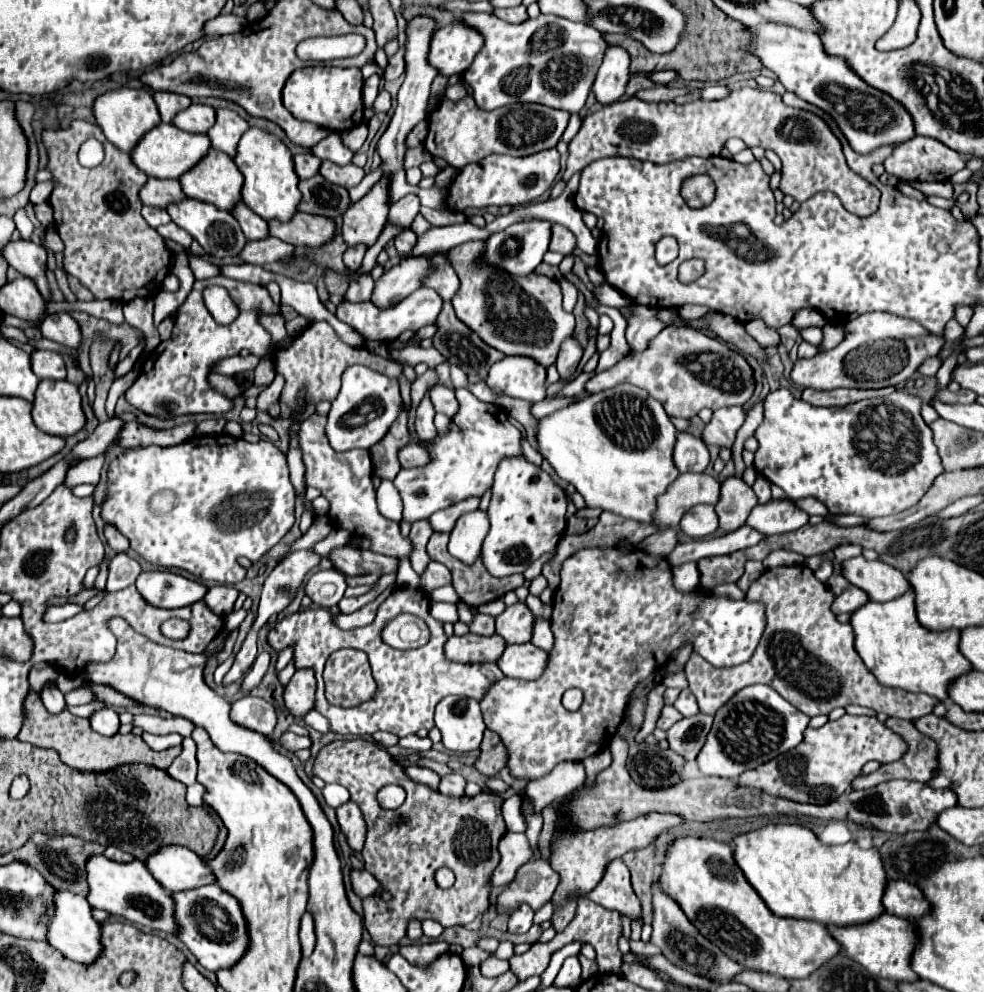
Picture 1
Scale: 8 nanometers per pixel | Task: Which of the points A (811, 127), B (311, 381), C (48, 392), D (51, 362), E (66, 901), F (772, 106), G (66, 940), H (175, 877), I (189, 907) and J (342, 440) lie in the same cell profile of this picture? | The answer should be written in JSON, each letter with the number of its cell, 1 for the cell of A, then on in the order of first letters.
{"A":1,"B":2,"C":3,"D":4,"E":5,"F":1,"G":5,"H":6,"I":7,"J":8}

